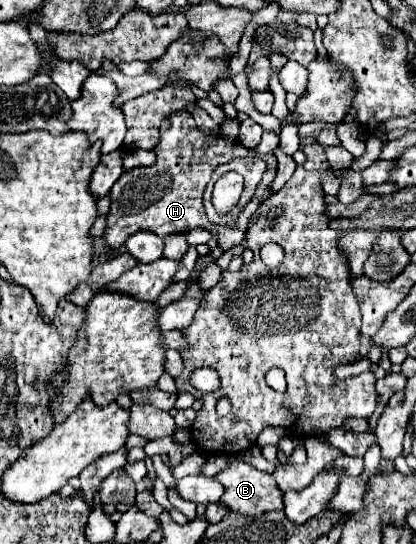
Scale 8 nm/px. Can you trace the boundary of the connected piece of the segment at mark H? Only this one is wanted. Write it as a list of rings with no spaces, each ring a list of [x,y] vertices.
[[[189,111],[169,115],[161,125],[161,141],[155,147],[157,163],[145,169],[131,169],[121,175],[121,179],[111,187],[111,207],[107,213],[107,227],[103,231],[105,247],[115,253],[127,241],[129,235],[139,229],[157,233],[159,237],[173,233],[189,233],[193,229],[207,229],[211,235],[219,237],[219,245],[227,251],[231,245],[241,245],[245,229],[215,225],[207,219],[203,209],[203,191],[211,173],[221,165],[237,157],[255,155],[255,151],[239,147],[227,141],[219,131],[207,135],[193,125],[193,115]]]

